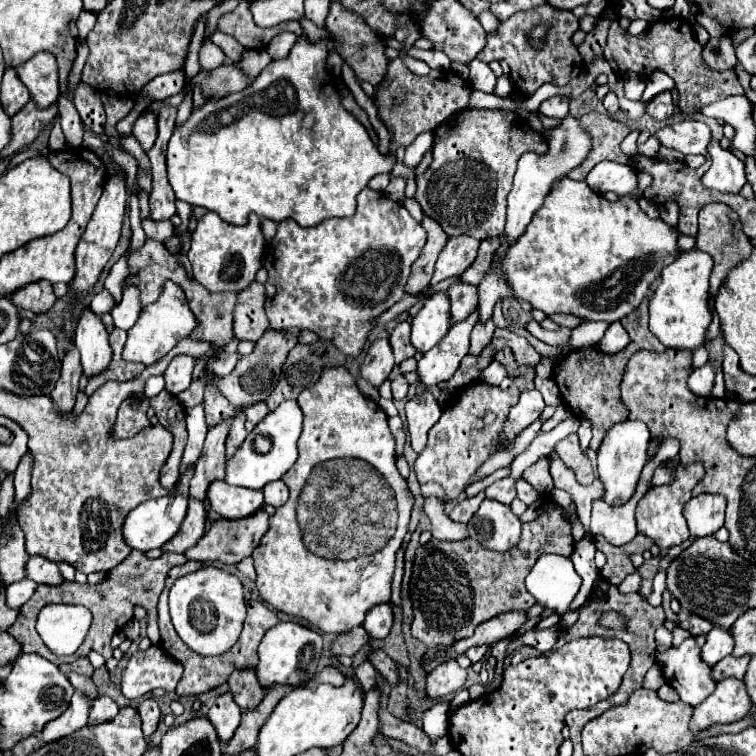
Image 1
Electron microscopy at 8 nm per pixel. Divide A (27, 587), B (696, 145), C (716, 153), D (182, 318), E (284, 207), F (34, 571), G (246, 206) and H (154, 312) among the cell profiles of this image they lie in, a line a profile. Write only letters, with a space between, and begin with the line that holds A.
A
B
C
D H
E G
F

